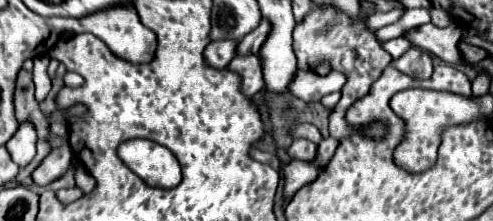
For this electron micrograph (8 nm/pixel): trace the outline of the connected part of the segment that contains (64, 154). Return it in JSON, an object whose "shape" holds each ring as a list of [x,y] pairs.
{"shape":[[[63,144],[61,148],[53,148],[45,160],[33,170],[31,178],[37,186],[45,186],[51,184],[53,180],[57,180],[59,176],[65,174],[65,170],[71,164],[71,148],[67,144]]]}

